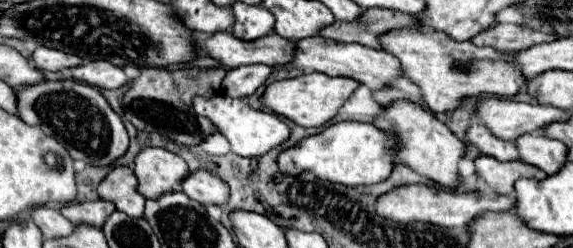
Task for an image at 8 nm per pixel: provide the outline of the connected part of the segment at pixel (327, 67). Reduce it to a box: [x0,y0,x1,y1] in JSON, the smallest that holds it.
[285,35,401,89]

